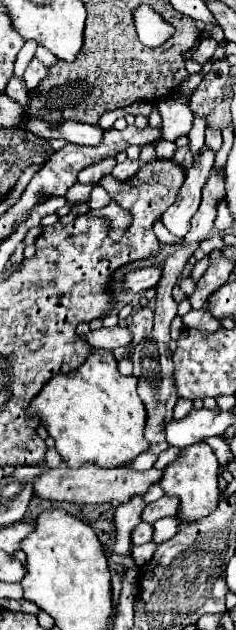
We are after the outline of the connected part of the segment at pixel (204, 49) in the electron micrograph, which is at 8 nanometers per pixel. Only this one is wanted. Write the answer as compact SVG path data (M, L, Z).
M203 37L201 43L199 43L199 49L197 49L195 53L193 53L193 51L187 51L185 57L187 57L187 59L195 59L195 61L199 61L199 63L205 63L207 59L213 57L217 45L219 45L219 43L217 43L213 37Z

